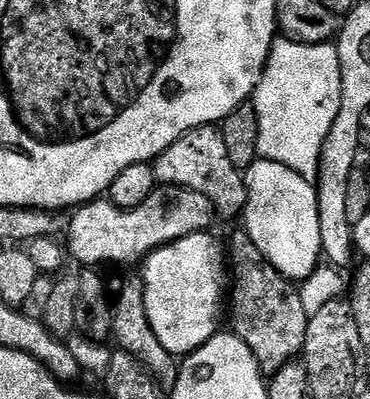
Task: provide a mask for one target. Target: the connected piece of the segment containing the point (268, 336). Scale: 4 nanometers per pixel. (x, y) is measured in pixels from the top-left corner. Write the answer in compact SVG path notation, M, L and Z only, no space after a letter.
M237 231L226 241L226 257L236 268L236 278L230 281L231 332L250 347L261 373L274 374L303 354L310 314L302 307L299 288L266 260L248 233Z

